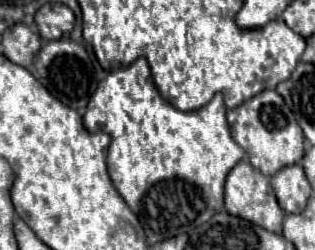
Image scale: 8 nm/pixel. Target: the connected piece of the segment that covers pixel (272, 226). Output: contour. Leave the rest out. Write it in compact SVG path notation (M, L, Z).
M248 160L238 162L228 178L226 178L226 186L224 186L224 206L232 216L240 216L248 222L254 222L262 228L266 228L268 232L274 234L282 234L282 220L284 220L284 210L280 208L274 190L270 188L268 176L262 176L262 172L258 172Z

